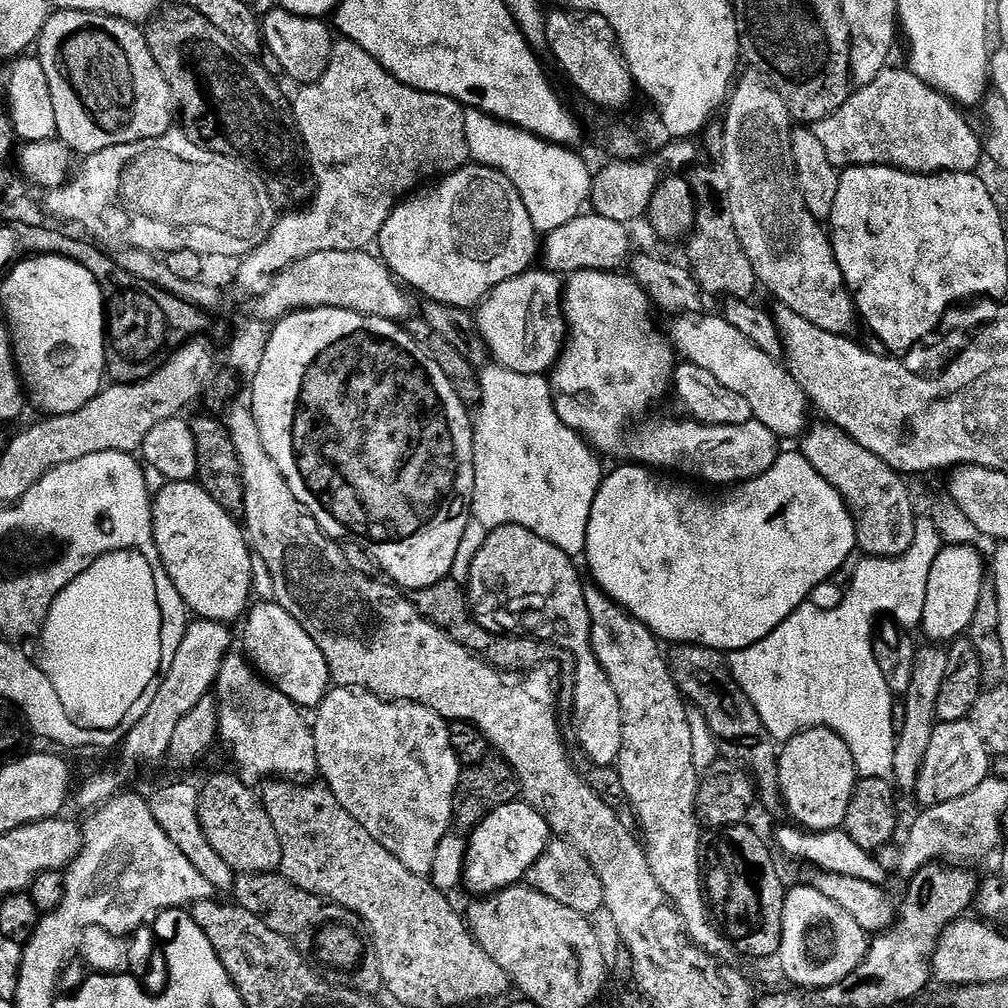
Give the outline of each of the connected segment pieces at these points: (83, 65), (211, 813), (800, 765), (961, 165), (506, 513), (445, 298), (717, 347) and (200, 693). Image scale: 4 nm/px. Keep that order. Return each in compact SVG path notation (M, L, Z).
M56 10L48 17L44 23L44 28L40 31L38 41L38 58L42 62L42 70L46 70L46 82L50 82L50 98L54 98L54 122L56 123L56 136L61 144L72 149L73 153L81 157L92 156L98 150L106 150L110 146L122 146L130 142L139 140L149 140L158 138L166 134L174 124L174 105L170 86L158 66L154 62L154 54L150 54L148 37L137 25L131 24L129 20L119 20L113 16L104 16L100 12L83 12L82 10Z
M220 772L209 778L200 788L198 818L206 834L206 842L214 846L218 858L224 859L238 874L241 872L276 872L282 862L282 842L270 814L266 814L264 801L248 784L239 780L239 775L231 776Z
M811 728L783 741L778 752L780 799L801 829L835 832L843 829L846 809L858 783L854 754L829 728Z
M889 66L872 82L857 87L842 107L813 125L812 129L818 142L825 147L831 164L840 170L862 165L886 165L888 168L920 175L936 175L939 172L975 173L981 160L984 160L984 144L981 135L979 138L961 112L953 101L922 82L911 69Z
M488 366L480 372L480 402L478 411L474 416L474 490L472 491L472 516L478 522L482 522L482 526L486 526L489 530L501 528L502 526L522 526L526 530L530 530L538 538L542 538L546 542L550 542L554 546L558 546L558 550L562 550L570 557L576 558L581 555L586 546L586 530L590 526L590 510L594 506L594 498L600 489L602 479L602 471L600 472L601 457L597 455L591 444L579 436L574 430L570 430L570 426L566 426L562 422L562 418L558 418L558 410L552 401L552 386L547 375L535 376L534 374L518 374L514 370L506 370L499 366Z
M472 162L401 200L390 218L386 218L386 226L382 226L378 255L397 280L413 293L421 292L425 301L472 310L487 300L502 282L522 275L535 265L532 263L538 260L538 233L518 190L514 190L514 182L498 170Z
M680 314L675 317L670 331L670 340L677 353L687 363L702 366L702 370L710 370L726 390L734 390L734 394L742 394L746 402L750 402L755 423L766 426L776 437L799 437L809 427L808 412L810 405L808 396L798 386L791 372L779 359L763 353L741 334L734 330L723 315L704 316L705 314Z
M193 619L184 631L178 651L174 653L174 662L170 662L170 670L166 678L162 678L162 686L158 686L158 694L154 694L154 702L150 702L150 710L142 714L138 726L130 730L119 745L118 751L124 764L117 766L113 772L100 772L92 776L79 788L74 796L74 804L87 810L95 810L100 805L112 800L125 787L124 784L143 764L152 764L155 760L163 761L170 750L170 742L178 730L178 722L198 706L213 691L217 674L222 662L233 651L232 631L226 624L213 620Z

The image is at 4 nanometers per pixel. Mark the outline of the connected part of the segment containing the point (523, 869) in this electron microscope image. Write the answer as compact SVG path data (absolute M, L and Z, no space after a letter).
M517 802L498 806L467 837L468 857L464 867L463 887L483 898L503 888L519 885L527 877L530 866L546 851L550 843L550 829L546 818L529 804Z

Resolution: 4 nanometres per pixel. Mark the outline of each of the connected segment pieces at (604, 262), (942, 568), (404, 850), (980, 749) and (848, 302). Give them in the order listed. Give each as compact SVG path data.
M581 214L574 218L574 222L566 222L566 226L558 226L558 230L554 230L553 232L547 233L545 242L542 244L542 260L545 260L547 271L555 272L557 274L571 274L574 272L614 272L620 269L623 269L623 264L625 267L626 261L629 259L630 251L628 252L628 247L631 246L632 240L628 237L628 232L630 232L629 225L619 224L618 222L614 222L610 218L602 218L601 216L595 214Z
M952 544L941 547L934 566L930 566L930 582L926 582L926 607L922 609L920 628L925 641L936 646L948 646L963 637L974 619L974 609L985 585L984 560L976 548L968 544Z
M339 686L333 687L329 691L320 707L315 709L314 716L316 716L316 720L314 719L312 737L316 743L316 767L323 783L327 784L328 789L334 794L334 798L338 798L338 802L342 802L342 806L346 806L346 810L359 822L362 830L366 830L366 834L370 834L370 838L374 838L374 842L382 842L382 846L386 846L386 850L390 850L390 854L394 854L394 858L398 858L398 862L402 862L402 866L406 866L406 870L419 876L431 877L434 854L438 851L438 842L442 842L442 838L449 835L450 832L454 790L458 786L458 778L462 771L462 765L458 762L458 758L450 746L449 721L421 704L382 700L370 692Z
M969 719L937 723L930 738L930 750L926 750L926 758L918 774L914 795L921 800L921 805L931 806L942 802L954 802L954 798L970 794L970 790L982 786L982 782L990 775L988 751L990 748L985 743L984 735L974 728Z
M755 70L743 76L744 73L735 81L722 112L723 183L738 242L742 242L746 258L750 258L750 266L754 266L757 281L763 287L765 284L783 307L794 310L806 322L814 322L821 330L848 336L852 323L858 320L856 304L842 278L825 225L806 210L796 187L792 115L765 76Z

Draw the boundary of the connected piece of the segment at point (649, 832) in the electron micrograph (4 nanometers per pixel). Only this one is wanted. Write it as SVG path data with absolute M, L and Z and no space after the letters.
M595 586L585 587L584 594L586 596L586 610L590 614L590 626L592 627L592 629L588 631L588 638L592 642L592 649L596 655L596 660L602 666L602 670L606 670L606 678L610 678L610 686L614 686L614 694L618 694L618 706L622 706L622 750L618 754L614 767L618 775L622 778L623 799L625 801L628 800L629 806L632 807L633 814L636 815L637 822L640 823L641 833L639 832L639 835L642 837L644 851L648 858L648 869L650 870L650 874L654 874L654 878L658 882L660 889L664 892L668 903L671 904L680 915L680 920L684 923L684 930L688 933L688 939L714 957L727 957L726 954L730 952L730 945L728 941L720 935L720 929L717 928L715 923L710 919L710 909L706 903L706 893L702 879L702 840L700 844L702 825L700 821L696 819L696 785L698 783L698 773L694 766L694 758L692 757L694 754L694 746L690 743L690 722L688 721L686 701L676 689L676 683L668 669L667 659L662 655L662 652L660 656L662 644L661 641L657 640L656 635L652 633L645 624L638 622L630 613L624 611L623 606L615 604L601 588Z

